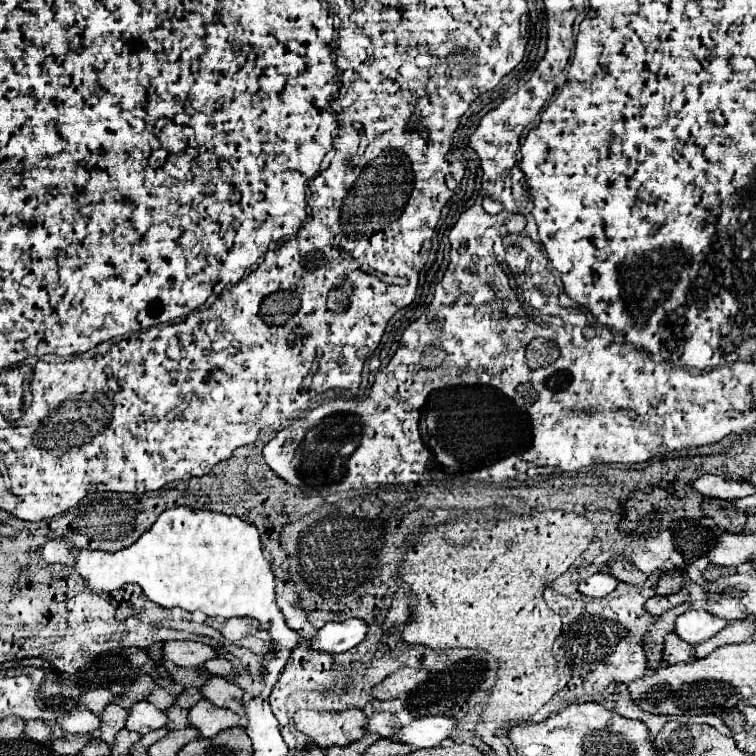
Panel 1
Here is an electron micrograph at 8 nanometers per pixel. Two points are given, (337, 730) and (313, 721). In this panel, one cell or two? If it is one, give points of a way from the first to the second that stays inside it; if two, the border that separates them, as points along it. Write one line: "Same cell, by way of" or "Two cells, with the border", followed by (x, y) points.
Same cell, by way of (325, 726)

